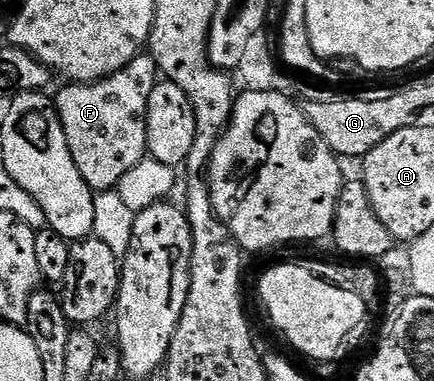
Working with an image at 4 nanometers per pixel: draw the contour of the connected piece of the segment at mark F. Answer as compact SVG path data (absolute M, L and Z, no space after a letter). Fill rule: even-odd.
M142 53L122 71L98 83L70 82L55 95L67 146L76 168L94 193L114 190L125 174L147 157L147 101L158 81L157 62L152 55Z

